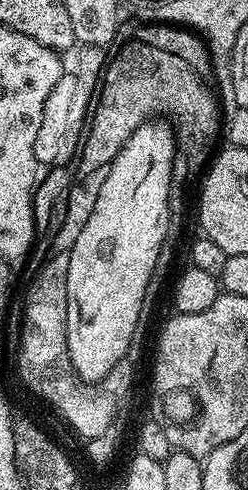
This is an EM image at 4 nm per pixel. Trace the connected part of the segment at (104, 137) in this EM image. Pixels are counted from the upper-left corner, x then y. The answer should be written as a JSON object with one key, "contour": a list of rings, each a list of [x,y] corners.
{"contour":[[[130,40],[116,52],[106,63],[101,74],[101,85],[97,90],[97,101],[89,114],[89,125],[81,139],[77,155],[77,168],[80,175],[90,172],[100,166],[100,163],[111,165],[112,160],[121,152],[121,148],[137,132],[142,122],[148,121],[152,116],[163,116],[166,110],[171,110],[170,125],[173,127],[181,154],[188,158],[195,166],[200,168],[208,165],[209,159],[216,153],[215,141],[221,138],[221,110],[215,103],[215,94],[207,87],[208,83],[199,78],[197,72],[181,60],[164,49],[153,48],[150,44]]]}

